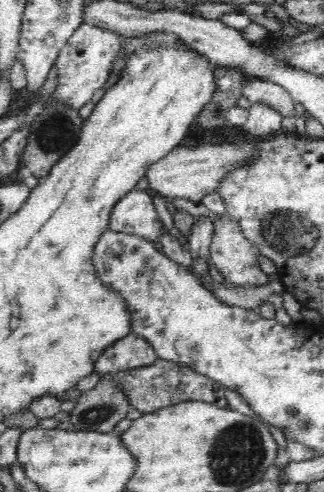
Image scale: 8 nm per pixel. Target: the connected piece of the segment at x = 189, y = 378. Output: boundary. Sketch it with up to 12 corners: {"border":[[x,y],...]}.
{"border":[[153,365],[105,378],[151,414],[189,400],[228,408],[225,386],[190,366]]}

